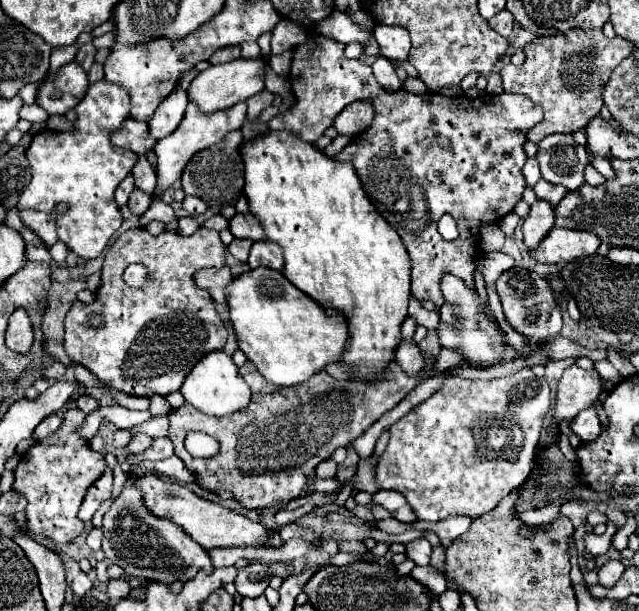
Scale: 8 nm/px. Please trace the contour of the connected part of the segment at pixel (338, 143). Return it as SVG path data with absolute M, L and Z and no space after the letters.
M336 136L332 142L330 142L330 146L326 146L324 148L324 152L328 154L328 156L336 156L344 146L348 146L352 142L352 138L348 138L348 136Z

